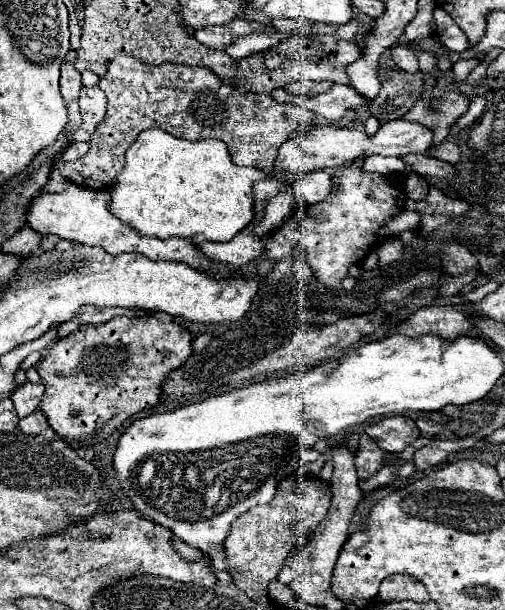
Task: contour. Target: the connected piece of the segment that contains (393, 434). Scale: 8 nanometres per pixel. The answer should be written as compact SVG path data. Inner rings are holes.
M407 415L385 417L385 419L369 425L365 431L387 453L403 451L407 445L411 445L421 435L415 421Z

